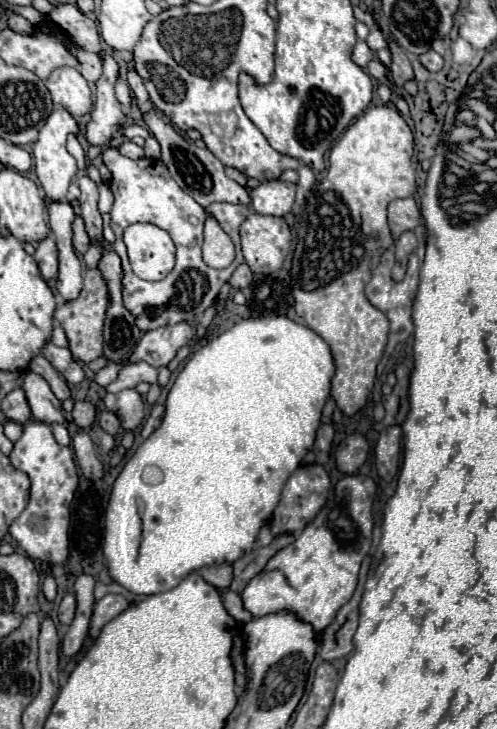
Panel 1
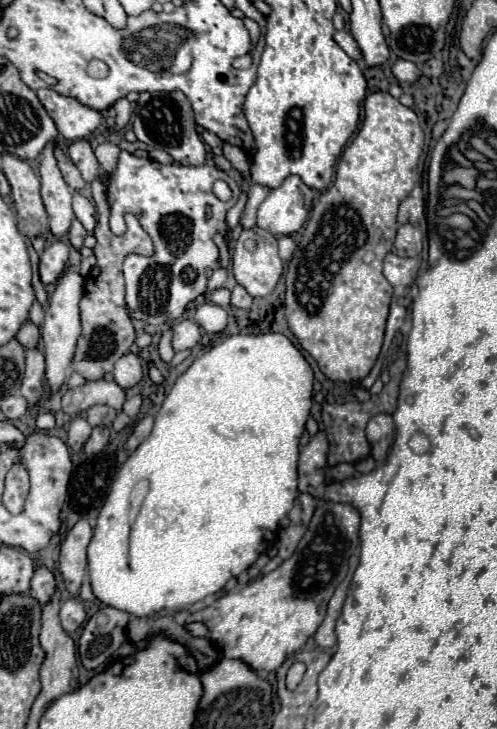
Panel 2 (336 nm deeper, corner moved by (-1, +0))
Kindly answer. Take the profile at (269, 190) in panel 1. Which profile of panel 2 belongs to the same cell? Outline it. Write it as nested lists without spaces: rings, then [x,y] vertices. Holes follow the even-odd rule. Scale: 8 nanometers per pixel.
[[[289,176],[257,208],[257,226],[275,236],[299,232],[309,216],[313,196],[315,192],[299,176]]]

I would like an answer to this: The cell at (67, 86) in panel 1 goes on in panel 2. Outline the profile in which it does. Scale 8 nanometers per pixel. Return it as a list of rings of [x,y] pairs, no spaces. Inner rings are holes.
[[[51,88],[37,90],[37,96],[57,124],[59,132],[65,136],[65,140],[73,142],[87,138],[103,120],[101,112],[81,104],[77,98],[63,96]]]

